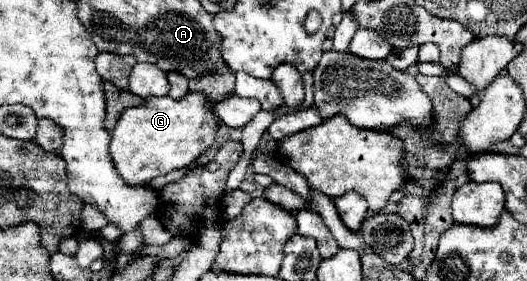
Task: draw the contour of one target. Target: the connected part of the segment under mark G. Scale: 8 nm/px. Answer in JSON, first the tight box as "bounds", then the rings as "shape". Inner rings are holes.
{"bounds":[109,92,219,186],"shape":[[[189,92],[181,100],[169,96],[147,98],[143,106],[127,108],[113,132],[109,154],[119,176],[129,186],[147,186],[153,178],[187,168],[215,140],[219,118],[203,108],[203,96]]]}

